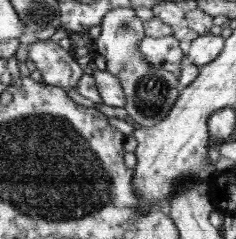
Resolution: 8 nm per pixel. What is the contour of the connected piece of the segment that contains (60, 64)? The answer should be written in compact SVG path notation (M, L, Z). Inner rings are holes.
M40 39L29 46L28 57L34 61L46 84L61 88L66 93L76 90L83 70L72 50L68 51L58 43Z

